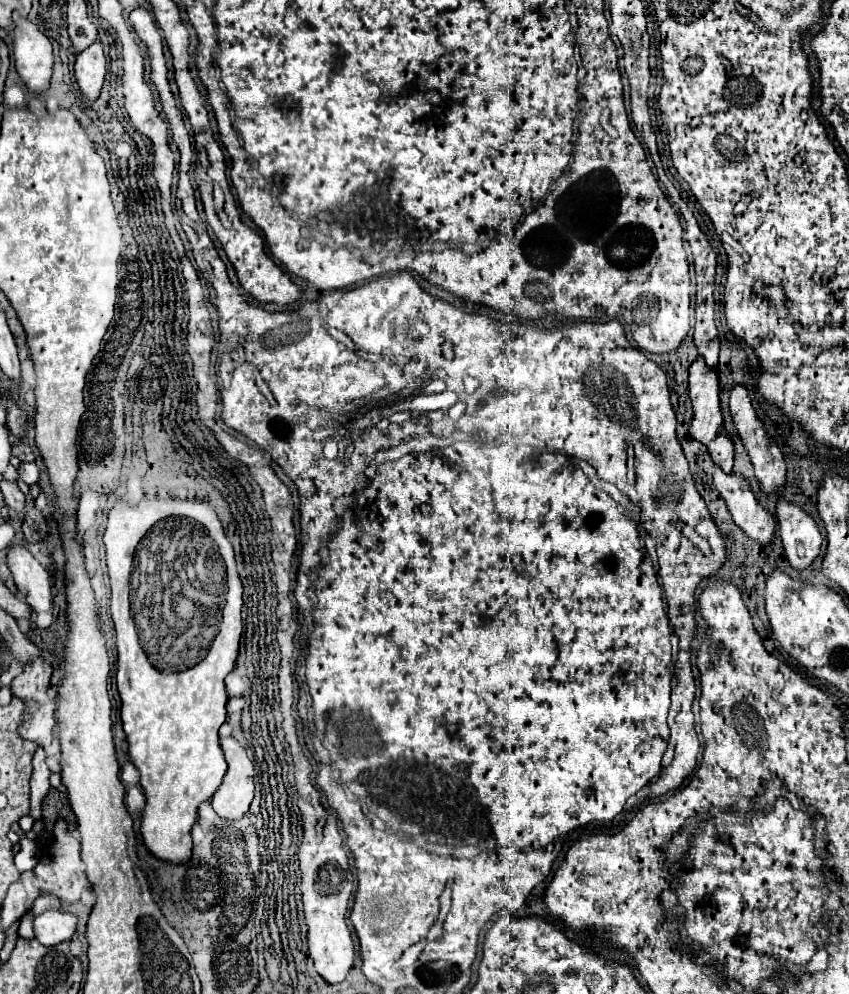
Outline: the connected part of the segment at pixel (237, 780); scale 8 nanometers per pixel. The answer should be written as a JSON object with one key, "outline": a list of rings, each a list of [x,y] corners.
{"outline":[[[224,737],[220,745],[224,749],[228,771],[212,797],[212,807],[224,819],[240,819],[254,799],[254,765],[234,737]]]}

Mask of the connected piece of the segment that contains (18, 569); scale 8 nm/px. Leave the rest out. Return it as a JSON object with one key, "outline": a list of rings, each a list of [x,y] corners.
{"outline":[[[14,545],[8,551],[8,569],[20,595],[34,613],[52,611],[54,585],[50,581],[50,573],[24,545]]]}

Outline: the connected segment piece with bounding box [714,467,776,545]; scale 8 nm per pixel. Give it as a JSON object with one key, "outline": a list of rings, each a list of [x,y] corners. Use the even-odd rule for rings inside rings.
{"outline":[[[716,467],[714,485],[726,501],[734,523],[758,543],[770,543],[776,527],[774,515],[764,505],[760,505],[748,479],[736,471],[724,473],[720,467]]]}

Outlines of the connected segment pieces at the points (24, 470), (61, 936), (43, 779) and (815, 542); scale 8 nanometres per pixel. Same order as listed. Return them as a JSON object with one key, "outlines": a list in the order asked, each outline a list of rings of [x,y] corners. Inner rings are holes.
{"outlines":[[[[22,463],[22,465],[18,467],[18,473],[20,473],[20,477],[24,479],[26,485],[38,483],[38,479],[40,479],[40,469],[38,469],[36,463]]],[[[48,909],[34,919],[34,933],[42,945],[58,945],[76,935],[78,915],[66,909]]],[[[42,747],[36,749],[34,753],[34,773],[32,773],[32,779],[30,779],[30,787],[32,787],[32,793],[30,793],[30,803],[32,803],[32,811],[30,815],[40,821],[42,819],[42,801],[50,789],[50,769],[46,765],[46,751]]],[[[784,497],[776,503],[776,517],[786,559],[794,569],[806,569],[818,557],[822,547],[822,535],[816,521]]]]}

